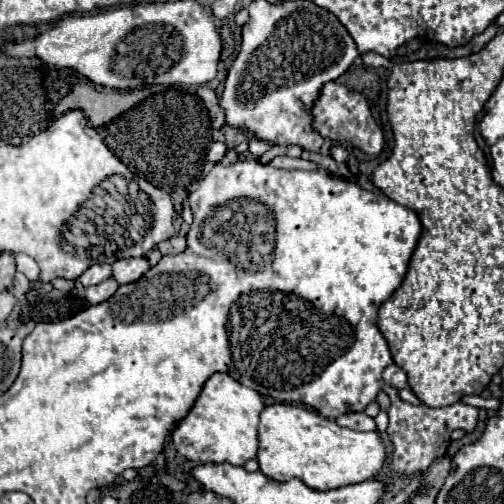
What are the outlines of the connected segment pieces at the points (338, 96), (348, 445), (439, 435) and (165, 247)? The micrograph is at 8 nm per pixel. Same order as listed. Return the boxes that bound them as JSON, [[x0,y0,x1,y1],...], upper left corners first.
[[310,82,384,154],[258,404,386,490],[384,386,478,474],[158,236,186,254]]

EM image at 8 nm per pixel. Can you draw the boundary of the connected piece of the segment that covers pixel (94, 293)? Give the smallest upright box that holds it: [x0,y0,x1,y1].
[86,278,118,304]

